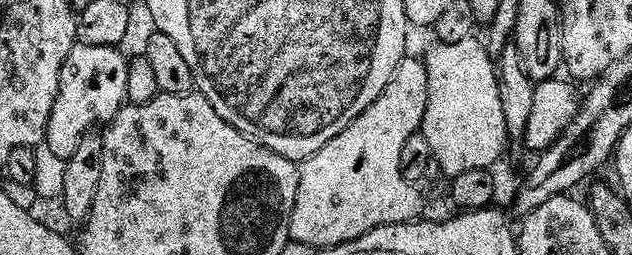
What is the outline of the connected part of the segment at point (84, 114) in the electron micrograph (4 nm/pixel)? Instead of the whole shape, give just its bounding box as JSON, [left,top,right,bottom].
[44,43,129,160]

